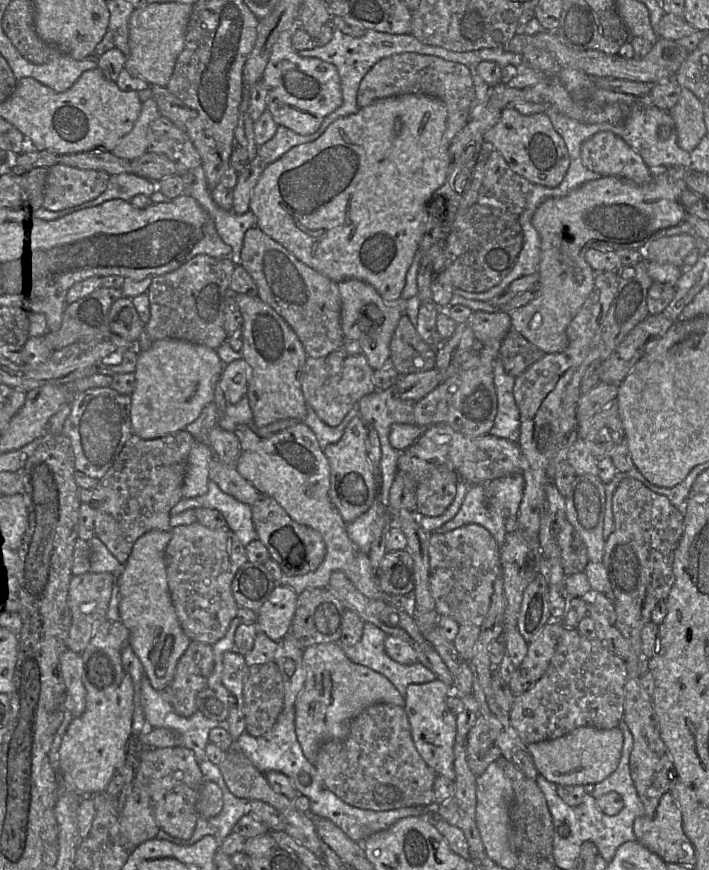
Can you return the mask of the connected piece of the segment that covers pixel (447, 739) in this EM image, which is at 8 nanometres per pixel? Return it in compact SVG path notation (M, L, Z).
M436 679L422 684L410 684L406 688L405 704L410 726L411 736L416 750L424 762L436 775L442 775L455 781L454 744L457 735L456 714L446 705L446 698L452 688Z

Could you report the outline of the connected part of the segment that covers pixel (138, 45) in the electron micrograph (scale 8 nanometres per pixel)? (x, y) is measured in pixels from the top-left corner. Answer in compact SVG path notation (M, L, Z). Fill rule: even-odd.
M177 2L152 3L134 9L129 20L129 48L130 54L126 58L124 68L134 77L143 79L149 85L166 87L174 71L178 56L185 44L186 29L192 13L193 4Z

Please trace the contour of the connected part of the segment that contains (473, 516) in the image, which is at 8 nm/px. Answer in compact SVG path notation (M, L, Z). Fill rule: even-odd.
M515 473L506 477L497 478L481 485L472 485L466 494L458 513L438 530L434 532L445 533L453 531L468 524L478 524L487 529L497 544L501 546L507 534L504 526L503 510L508 509L510 515L516 515L516 529L518 529L519 507L523 498L524 478L522 474Z

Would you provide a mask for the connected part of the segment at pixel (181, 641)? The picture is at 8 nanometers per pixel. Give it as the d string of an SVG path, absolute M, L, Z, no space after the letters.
M151 530L139 537L127 561L122 565L116 581L119 621L129 631L128 645L139 659L144 676L157 691L162 691L171 682L176 664L191 642L180 626L168 590L164 551L170 539L170 530Z

